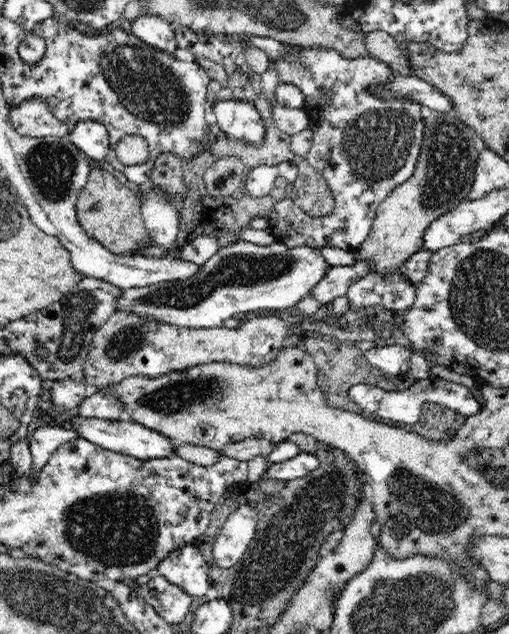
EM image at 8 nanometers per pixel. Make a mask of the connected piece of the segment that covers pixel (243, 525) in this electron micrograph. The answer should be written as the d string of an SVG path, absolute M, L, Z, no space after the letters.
M249 505L228 516L213 544L215 565L226 569L241 560L256 532L257 519L257 511Z

